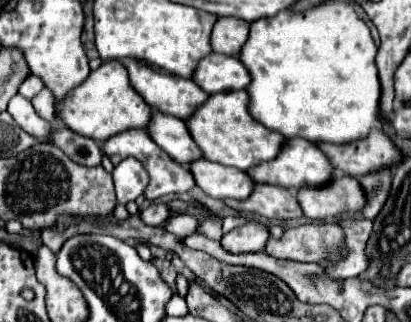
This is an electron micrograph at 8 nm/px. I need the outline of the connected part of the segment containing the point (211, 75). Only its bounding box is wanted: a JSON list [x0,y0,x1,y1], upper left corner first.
[192,53,248,95]

